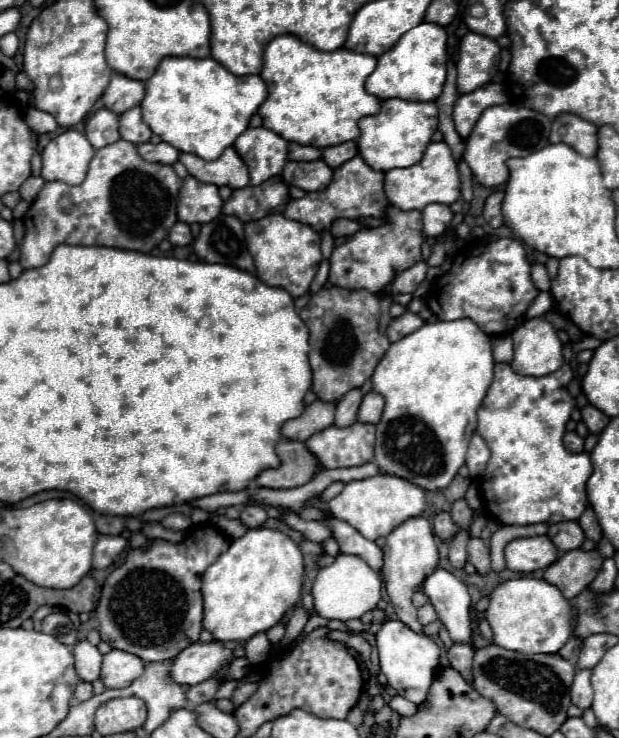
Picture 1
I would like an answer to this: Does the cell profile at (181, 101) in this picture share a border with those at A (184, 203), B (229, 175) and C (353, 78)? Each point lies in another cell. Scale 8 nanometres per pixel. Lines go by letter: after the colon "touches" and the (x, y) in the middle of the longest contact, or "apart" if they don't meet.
A: apart
B: touches (204, 158)
C: touches (267, 91)

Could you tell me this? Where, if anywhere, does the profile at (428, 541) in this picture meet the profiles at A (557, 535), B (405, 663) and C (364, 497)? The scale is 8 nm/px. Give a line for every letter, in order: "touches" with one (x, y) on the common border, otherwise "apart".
A: apart
B: touches (407, 625)
C: touches (403, 522)

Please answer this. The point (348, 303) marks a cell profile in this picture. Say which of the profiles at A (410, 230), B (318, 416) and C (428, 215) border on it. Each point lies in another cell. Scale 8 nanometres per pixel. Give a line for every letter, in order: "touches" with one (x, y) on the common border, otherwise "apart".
A: touches (356, 289)
B: touches (326, 401)
C: apart

